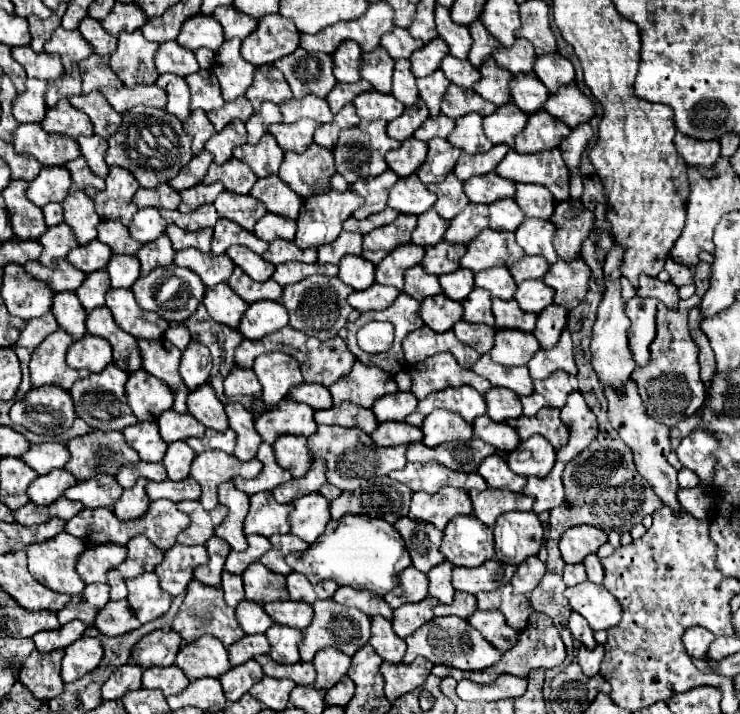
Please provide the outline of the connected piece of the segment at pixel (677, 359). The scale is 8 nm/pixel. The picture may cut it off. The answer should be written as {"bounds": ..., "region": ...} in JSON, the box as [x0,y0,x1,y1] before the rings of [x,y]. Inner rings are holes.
{"bounds":[631,296,705,428],"region":[[[691,296],[679,302],[679,308],[669,310],[663,302],[657,306],[657,336],[651,342],[651,364],[647,368],[635,368],[631,376],[639,384],[643,402],[651,416],[665,426],[673,428],[679,420],[691,416],[703,402],[705,402],[705,388],[699,378],[699,364],[697,354],[699,348],[689,332],[687,314],[691,308],[699,304],[699,296]]]}

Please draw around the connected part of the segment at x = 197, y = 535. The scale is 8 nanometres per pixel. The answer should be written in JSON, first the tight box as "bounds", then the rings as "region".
{"bounds":[177,502,227,544],"region":[[[179,502],[177,508],[191,516],[191,526],[177,536],[179,544],[207,544],[213,536],[213,530],[227,518],[227,508],[217,506],[215,510],[203,510],[199,502]]]}

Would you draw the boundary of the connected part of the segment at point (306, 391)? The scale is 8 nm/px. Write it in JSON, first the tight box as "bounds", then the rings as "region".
{"bounds":[287,384,333,410],"region":[[[299,384],[295,388],[289,390],[287,394],[289,400],[295,400],[295,402],[303,402],[307,406],[311,406],[313,410],[327,410],[333,406],[331,402],[331,394],[325,386],[321,384]]]}

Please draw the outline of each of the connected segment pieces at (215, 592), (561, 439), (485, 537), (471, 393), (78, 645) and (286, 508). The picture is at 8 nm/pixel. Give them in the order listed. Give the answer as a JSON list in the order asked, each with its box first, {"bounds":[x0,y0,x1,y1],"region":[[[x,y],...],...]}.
[{"bounds":[173,580,245,648],"region":[[[191,580],[191,584],[187,586],[187,596],[185,596],[175,620],[173,620],[173,630],[187,644],[193,644],[203,634],[211,634],[211,636],[219,638],[225,648],[229,648],[233,642],[241,640],[245,636],[245,632],[239,628],[239,624],[235,620],[235,608],[231,608],[223,598],[223,590],[213,588],[213,586],[205,586],[199,580]]]},{"bounds":[509,408,567,448],"region":[[[543,408],[531,418],[519,416],[515,420],[509,420],[509,426],[517,430],[521,440],[527,440],[533,434],[541,434],[551,442],[553,448],[567,444],[567,426],[561,422],[557,408]]]},{"bounds":[441,514,495,566],"region":[[[473,514],[455,516],[443,530],[441,552],[453,566],[479,566],[495,556],[493,532]]]},{"bounds":[407,386,487,426],"region":[[[459,386],[459,388],[447,388],[447,390],[441,390],[441,392],[435,392],[435,394],[427,396],[425,400],[421,400],[417,410],[411,416],[407,416],[407,424],[421,426],[421,422],[435,408],[445,408],[445,410],[457,412],[467,422],[473,422],[477,416],[483,416],[487,412],[485,398],[479,392],[475,392],[475,388]]]},{"bounds":[61,636,103,682],"region":[[[83,636],[75,644],[65,648],[61,678],[63,682],[75,682],[95,670],[103,660],[103,644],[99,638]]]},{"bounds":[245,492,293,536],"region":[[[259,492],[251,496],[249,514],[245,518],[245,536],[261,534],[261,536],[275,536],[267,532],[277,534],[289,534],[289,514],[293,510],[293,504],[277,504],[271,492]]]}]

